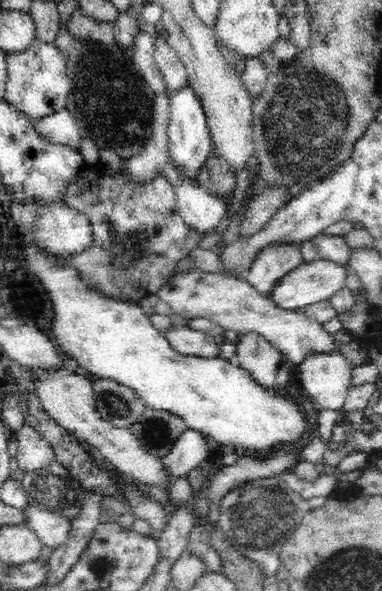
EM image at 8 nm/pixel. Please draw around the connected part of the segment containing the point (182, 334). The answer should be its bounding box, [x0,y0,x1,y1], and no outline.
[163,325,224,358]

